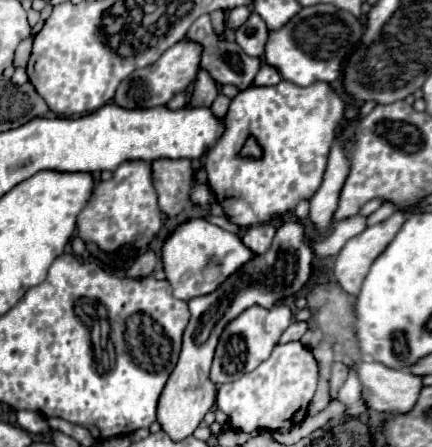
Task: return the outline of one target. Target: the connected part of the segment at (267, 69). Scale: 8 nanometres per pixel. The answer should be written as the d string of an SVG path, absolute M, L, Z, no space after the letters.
M262 64L262 70L258 72L258 78L254 80L254 84L256 84L256 86L274 86L274 84L278 84L280 80L282 80L282 76L280 76L280 72L278 72L274 66Z

